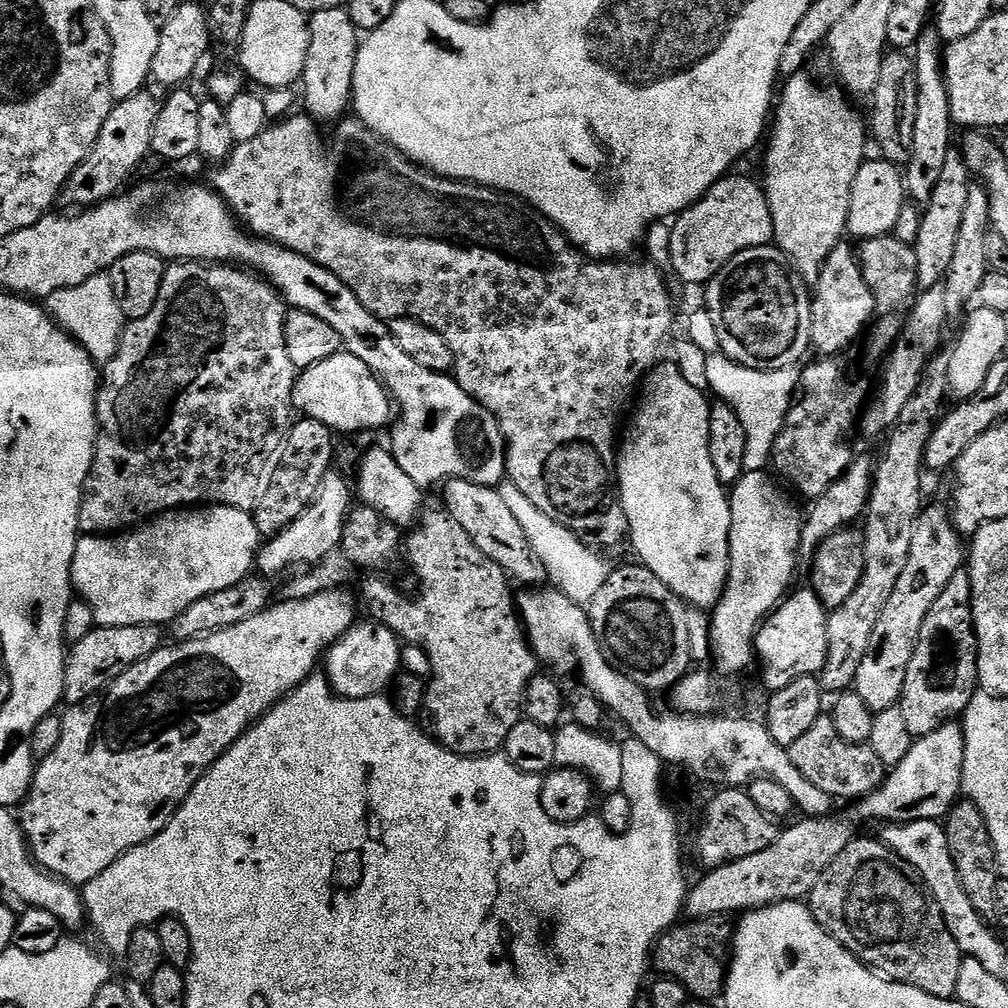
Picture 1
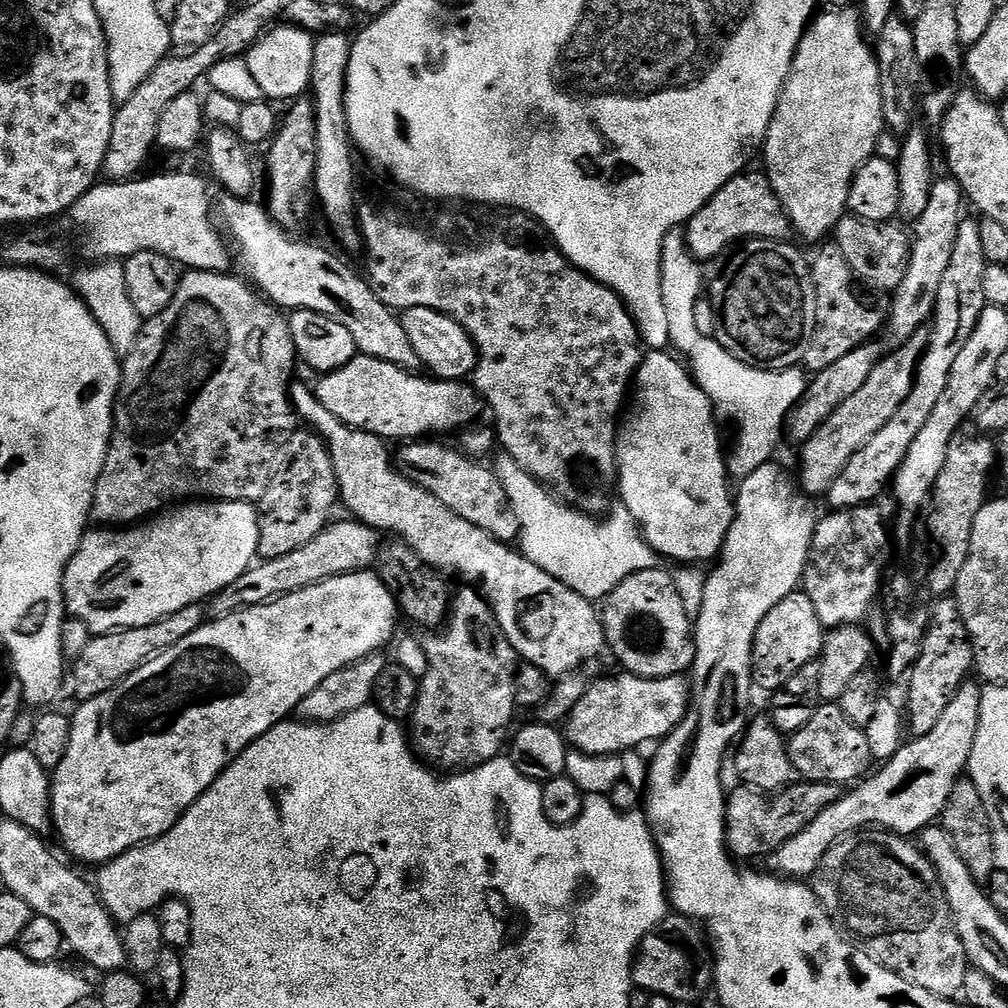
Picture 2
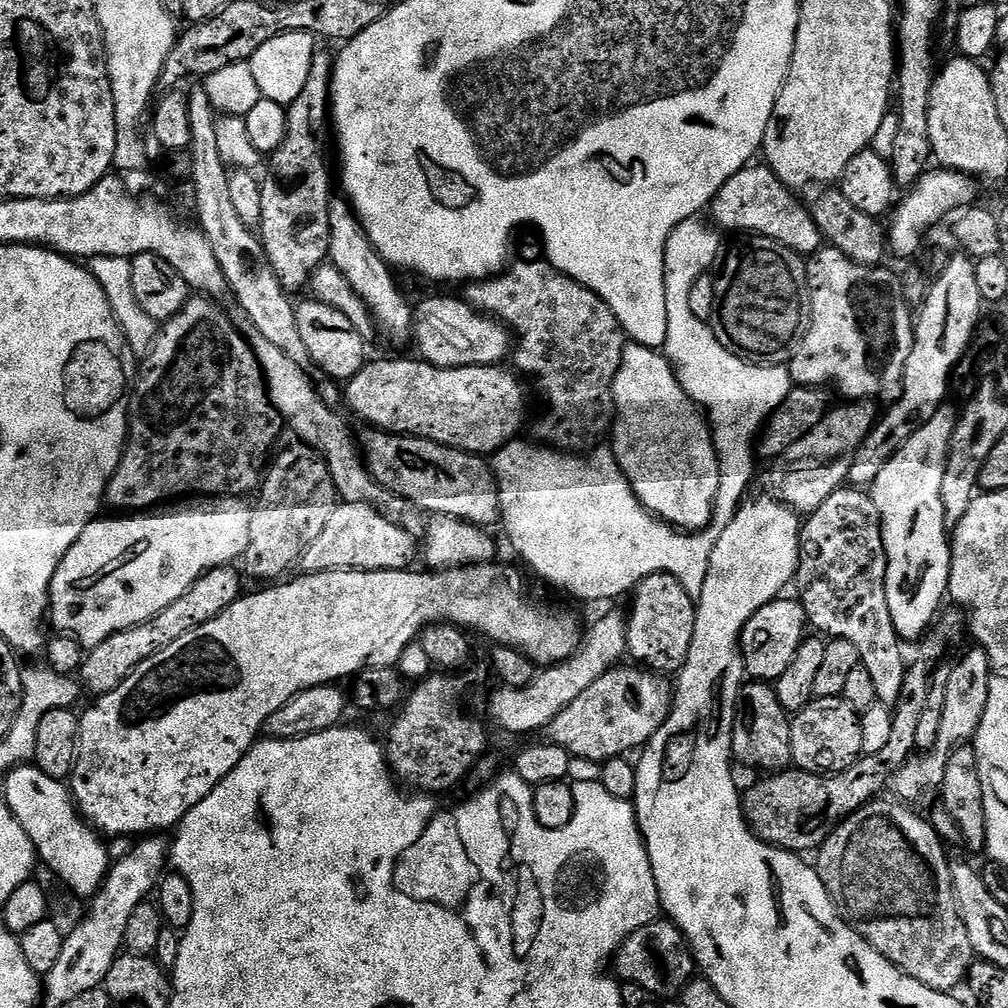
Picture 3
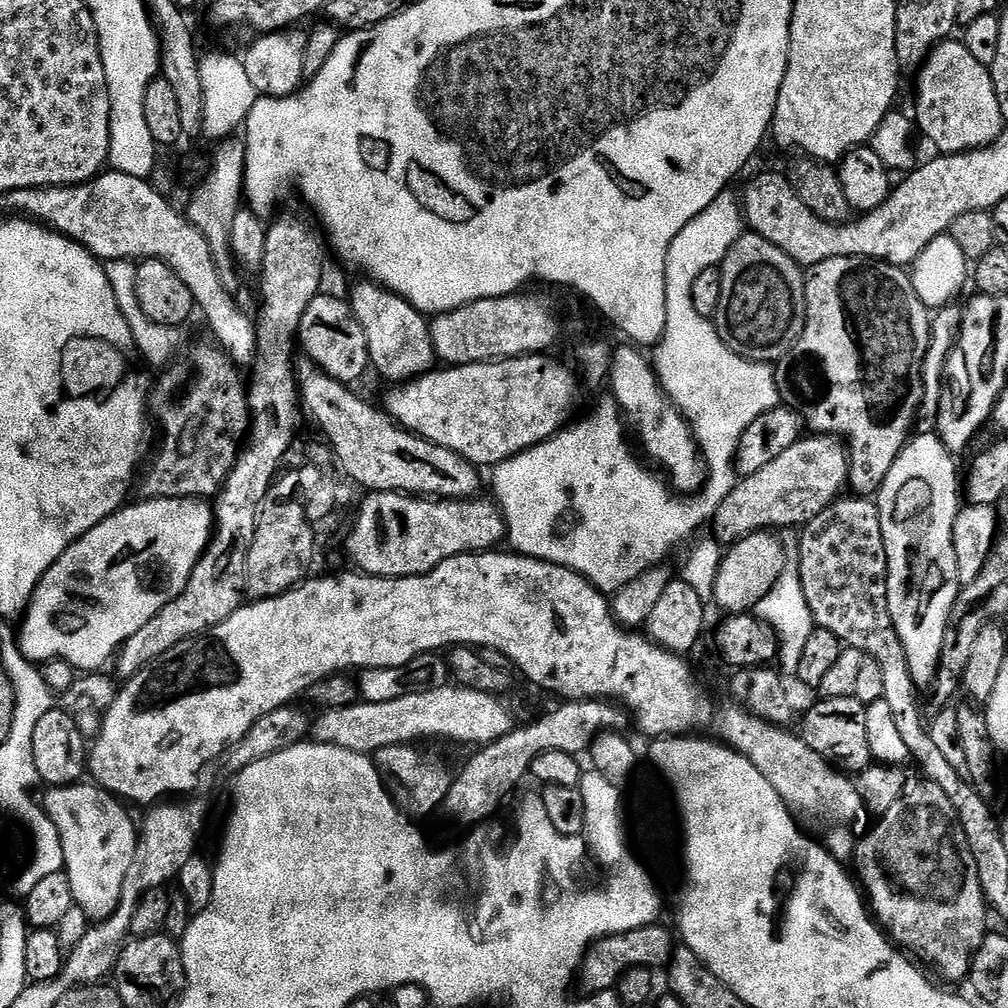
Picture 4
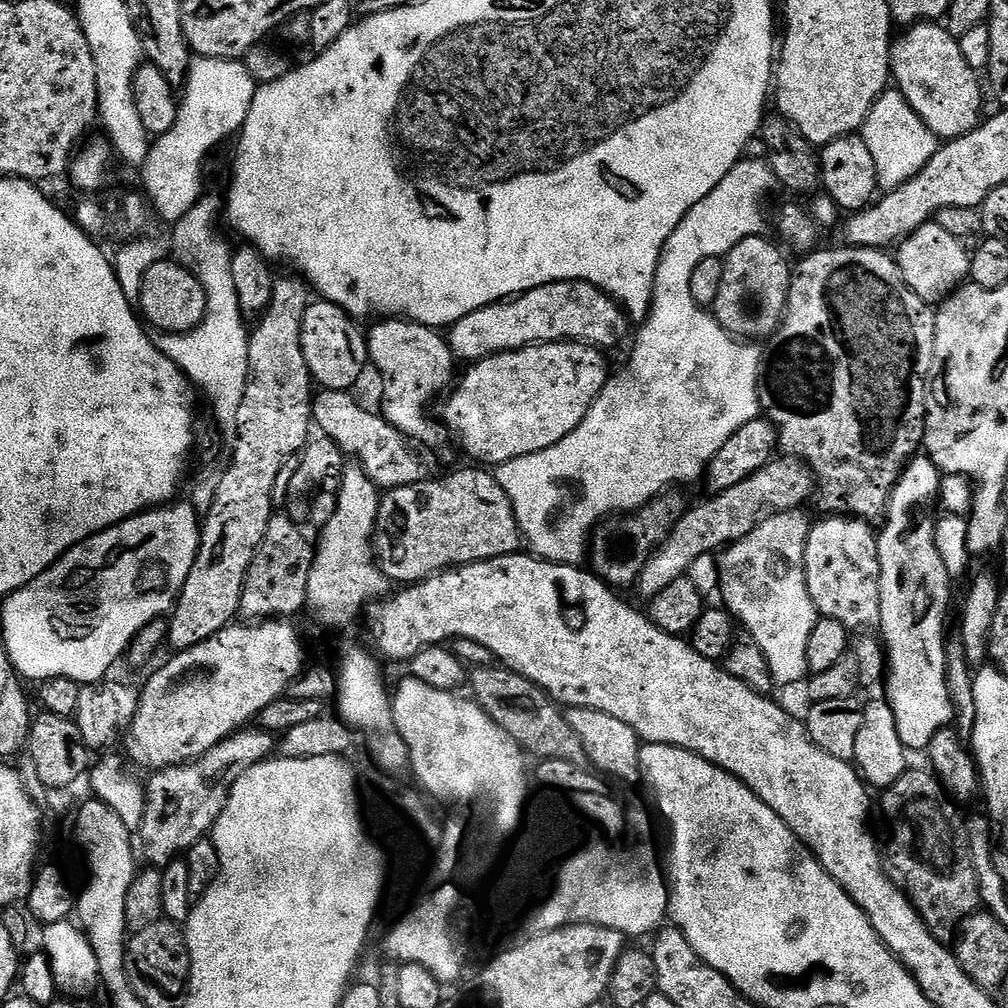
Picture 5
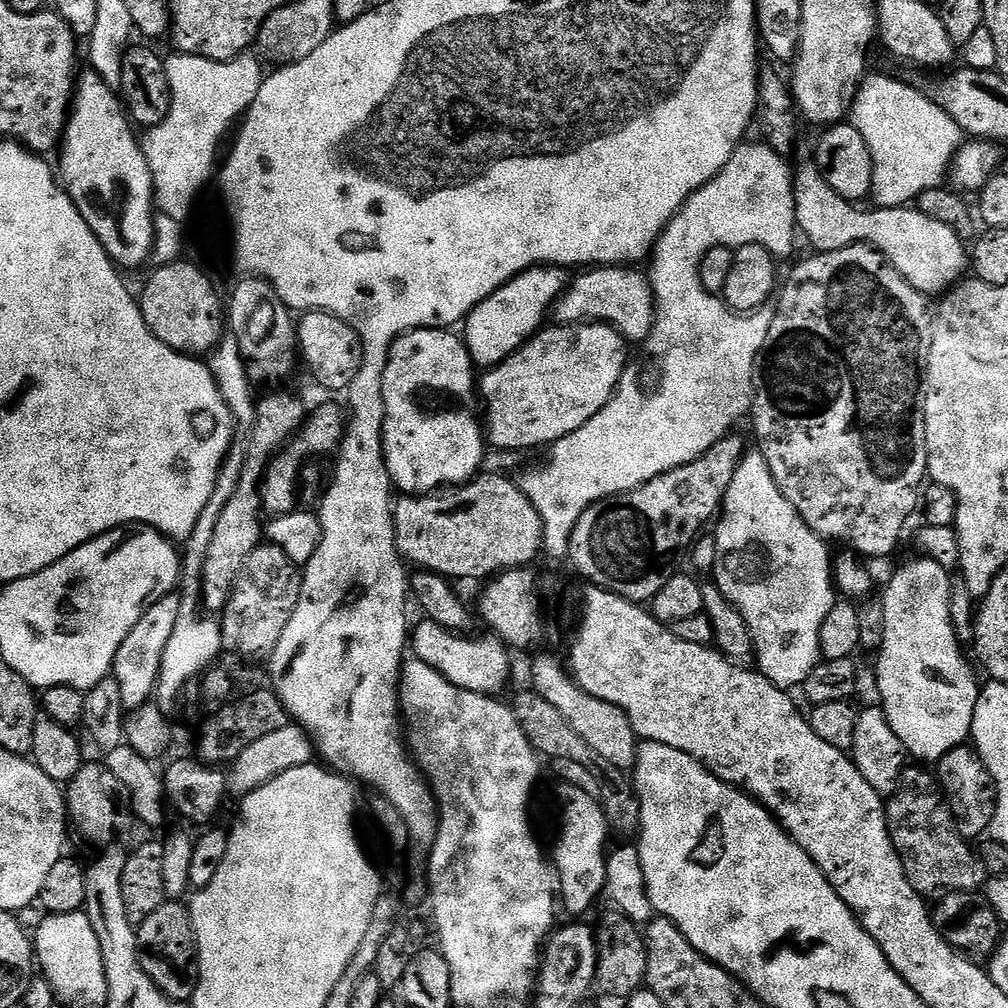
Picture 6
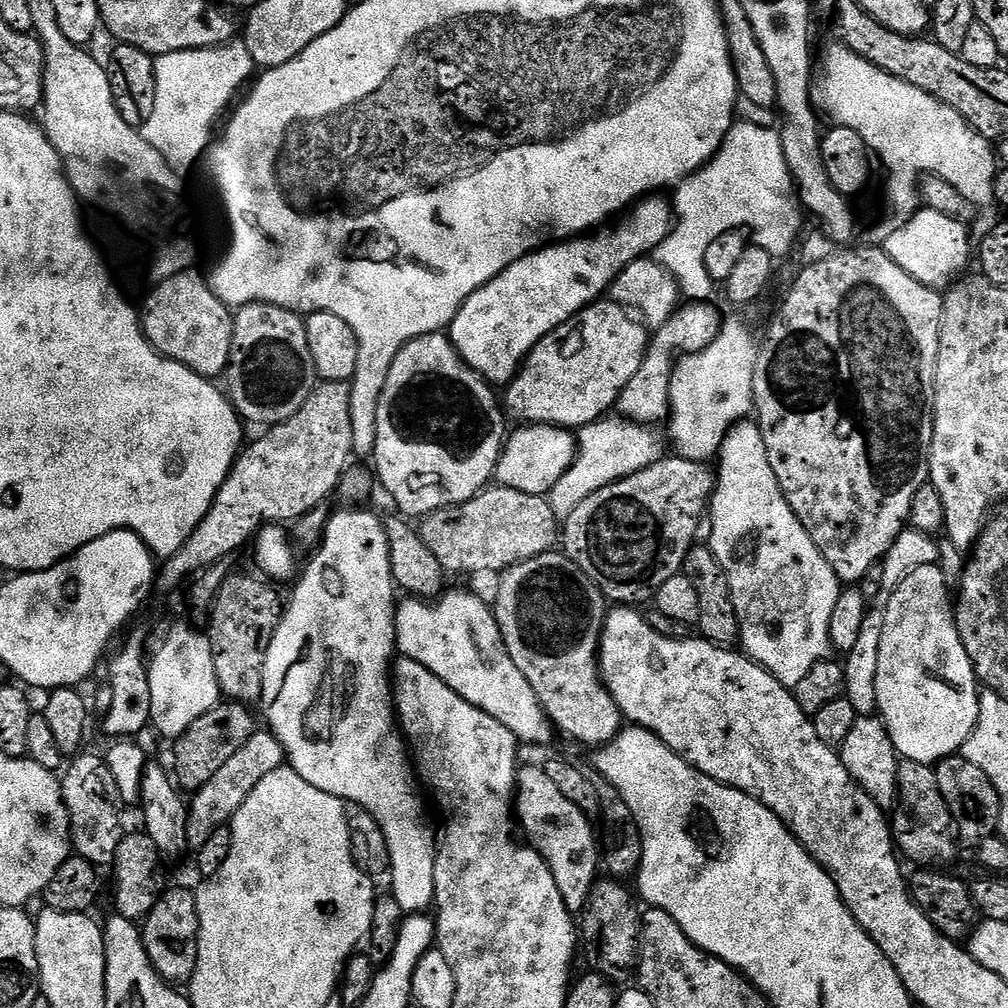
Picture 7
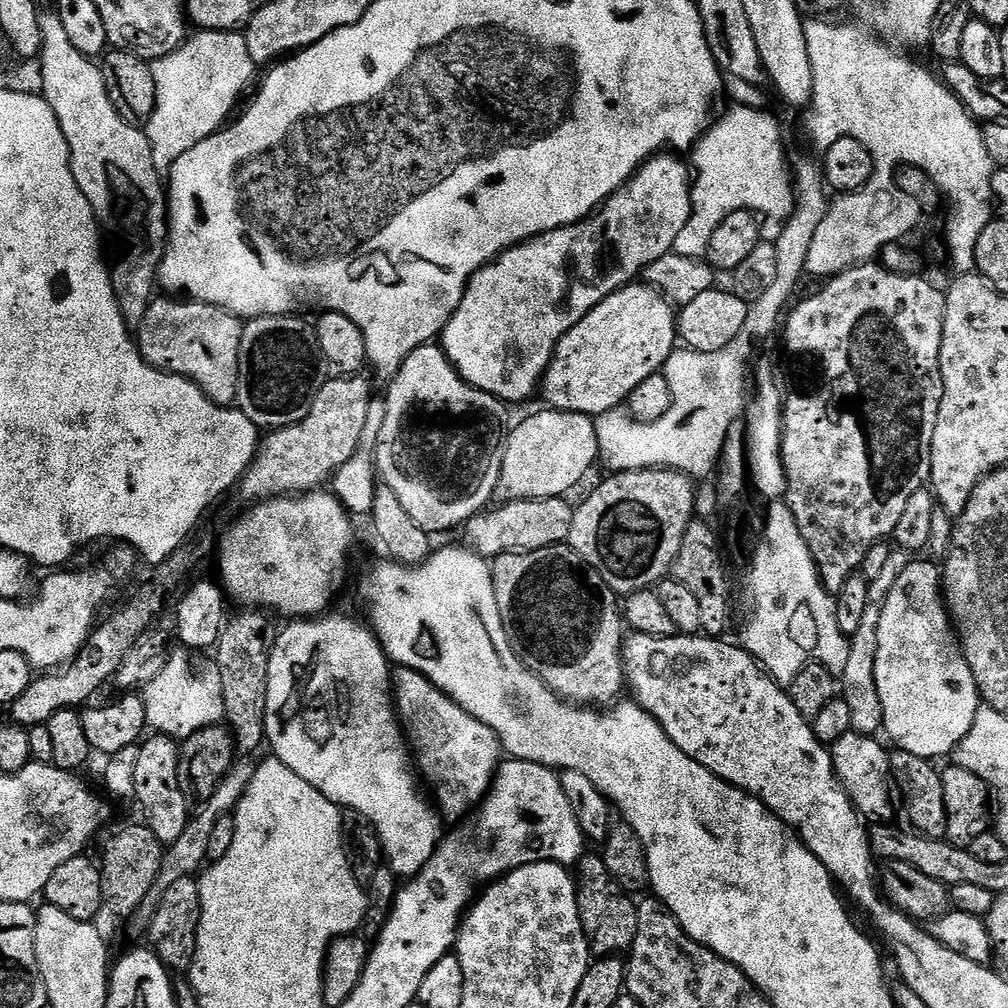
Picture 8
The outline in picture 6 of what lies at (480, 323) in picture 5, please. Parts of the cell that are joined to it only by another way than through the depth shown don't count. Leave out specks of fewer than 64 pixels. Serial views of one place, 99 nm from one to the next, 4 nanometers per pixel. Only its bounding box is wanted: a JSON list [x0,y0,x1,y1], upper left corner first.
[555,266,656,345]

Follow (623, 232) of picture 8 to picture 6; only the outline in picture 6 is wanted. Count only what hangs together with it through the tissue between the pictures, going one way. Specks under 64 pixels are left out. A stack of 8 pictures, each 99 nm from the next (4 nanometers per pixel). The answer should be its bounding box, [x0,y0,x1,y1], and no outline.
[462,266,570,370]

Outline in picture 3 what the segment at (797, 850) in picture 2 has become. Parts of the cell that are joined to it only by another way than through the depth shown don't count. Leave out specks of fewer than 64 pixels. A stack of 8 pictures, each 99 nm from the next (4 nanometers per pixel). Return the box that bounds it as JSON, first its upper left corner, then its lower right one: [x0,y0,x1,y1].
[891,646,993,801]

